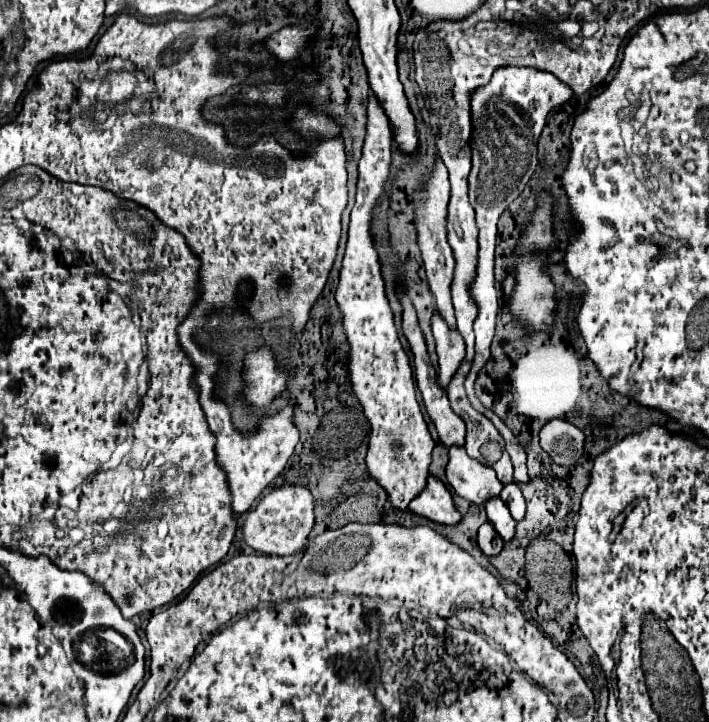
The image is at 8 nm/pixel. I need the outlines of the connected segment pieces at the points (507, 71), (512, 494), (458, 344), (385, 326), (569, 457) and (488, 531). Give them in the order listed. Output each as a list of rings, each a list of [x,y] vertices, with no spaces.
[[[500,66],[494,70],[490,82],[486,86],[476,88],[470,94],[470,110],[472,110],[472,170],[468,176],[468,196],[470,204],[476,212],[476,226],[478,226],[478,258],[476,258],[476,274],[468,288],[474,304],[478,306],[478,316],[474,322],[476,334],[476,354],[472,360],[472,368],[464,380],[466,396],[470,404],[484,414],[496,430],[502,434],[506,442],[506,452],[514,464],[514,478],[516,482],[528,482],[526,472],[526,454],[524,448],[518,444],[516,436],[504,426],[504,422],[488,408],[476,400],[474,394],[474,380],[480,368],[486,364],[490,356],[490,342],[494,338],[496,316],[498,316],[498,292],[494,288],[494,248],[496,248],[496,222],[500,214],[522,194],[524,186],[532,178],[538,156],[536,156],[536,142],[546,122],[546,114],[574,96],[572,88],[560,82],[554,74],[542,72],[536,68],[516,68],[516,66]]]
[[[510,482],[502,488],[500,492],[500,498],[504,500],[504,504],[510,508],[510,514],[514,520],[522,520],[524,518],[524,512],[526,512],[526,502],[524,502],[524,496],[520,492],[520,486]]]
[[[434,312],[432,316],[432,332],[436,338],[436,354],[438,354],[438,366],[440,366],[438,382],[444,388],[444,384],[448,384],[448,380],[452,378],[452,372],[456,372],[456,368],[464,360],[464,354],[466,354],[464,340],[456,328],[450,328],[448,324],[444,324],[444,318],[440,316],[440,312]]]
[[[370,90],[366,140],[362,146],[362,158],[358,162],[356,202],[350,212],[348,244],[334,300],[342,312],[342,328],[350,346],[348,380],[352,384],[354,396],[364,408],[364,416],[370,422],[370,444],[366,452],[368,474],[386,490],[392,508],[406,510],[408,504],[426,488],[434,440],[428,432],[428,426],[420,412],[420,404],[416,400],[416,384],[412,378],[410,360],[394,328],[394,316],[384,294],[384,280],[380,274],[378,256],[372,248],[372,238],[368,232],[370,212],[380,200],[384,186],[390,178],[390,146],[392,132],[388,116],[380,100],[376,100],[376,94]]]
[[[554,418],[540,428],[540,446],[556,464],[572,466],[582,456],[584,434],[574,424]]]
[[[484,522],[480,526],[480,530],[478,530],[478,546],[486,556],[496,556],[502,550],[504,540],[494,532],[494,526],[490,522]]]

